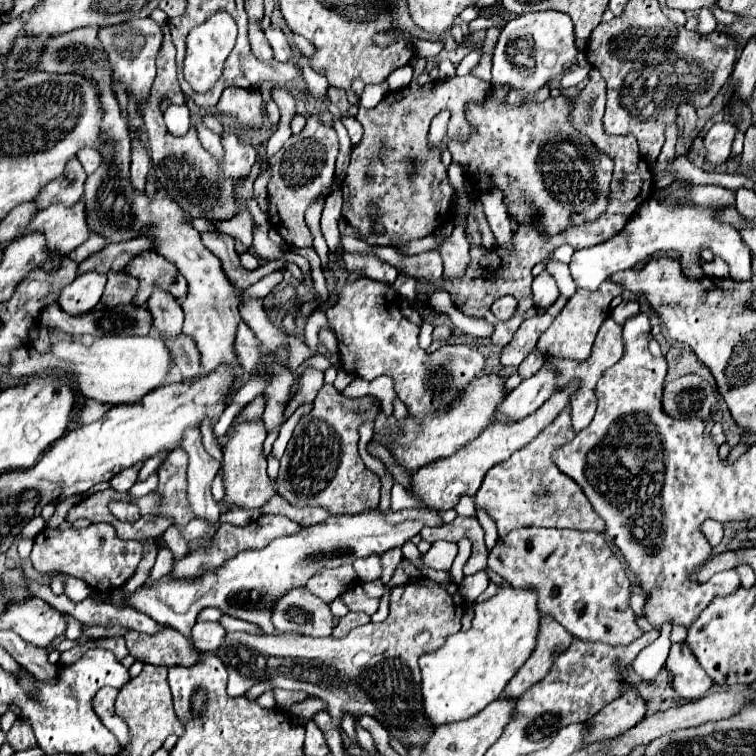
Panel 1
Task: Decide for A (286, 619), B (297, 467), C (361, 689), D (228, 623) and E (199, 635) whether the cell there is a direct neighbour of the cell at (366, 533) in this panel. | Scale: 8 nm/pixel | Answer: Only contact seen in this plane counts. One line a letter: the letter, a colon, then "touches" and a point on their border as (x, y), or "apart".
A: touches (277, 602)
B: touches (355, 513)
C: touches (267, 633)
D: touches (244, 621)
E: touches (191, 627)

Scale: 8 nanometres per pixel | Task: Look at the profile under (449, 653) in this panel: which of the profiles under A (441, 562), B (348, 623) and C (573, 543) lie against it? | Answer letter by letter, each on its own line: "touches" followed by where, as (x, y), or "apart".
A: apart
B: apart
C: touches (527, 589)

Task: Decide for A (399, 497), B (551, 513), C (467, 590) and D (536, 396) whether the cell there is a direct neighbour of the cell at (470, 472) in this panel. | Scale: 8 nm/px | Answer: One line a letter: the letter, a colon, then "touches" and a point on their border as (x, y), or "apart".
A: touches (418, 498)
B: touches (517, 449)
C: apart
D: touches (526, 416)

